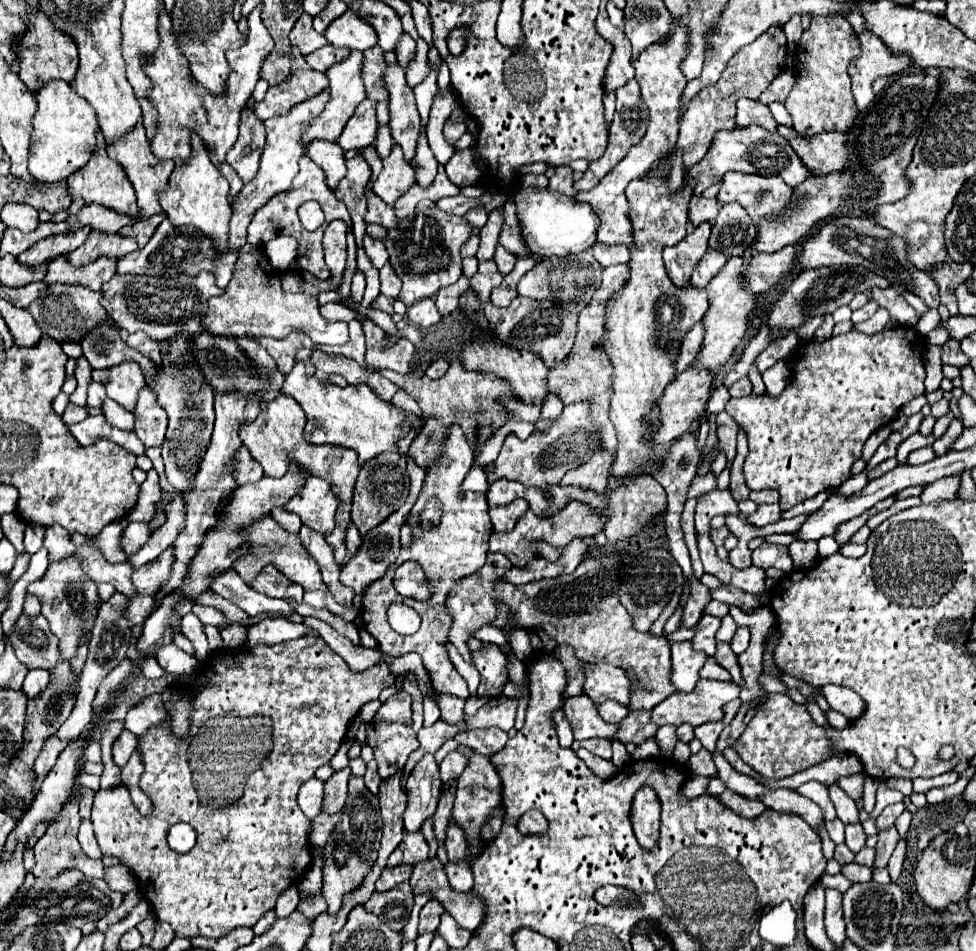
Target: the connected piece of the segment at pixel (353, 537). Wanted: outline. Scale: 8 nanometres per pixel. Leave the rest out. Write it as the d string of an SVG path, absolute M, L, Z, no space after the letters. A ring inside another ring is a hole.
M351 524L347 530L345 543L347 545L347 557L345 557L343 563L340 565L340 569L347 565L349 559L356 553L359 545L362 543L359 530L354 524Z

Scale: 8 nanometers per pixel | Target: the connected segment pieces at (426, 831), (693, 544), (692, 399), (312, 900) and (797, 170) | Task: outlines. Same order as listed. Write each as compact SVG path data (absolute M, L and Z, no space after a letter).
M427 819L425 825L421 827L421 833L429 845L429 857L435 857L437 853L437 841L435 841L435 835L433 835L433 819Z
M697 497L693 499L687 499L685 503L685 511L681 515L681 529L685 533L685 543L691 551L691 561L693 561L693 569L697 571L697 579L701 579L704 574L703 565L701 559L699 559L699 549L697 549L697 539L695 539L695 523L693 523L693 517L695 517L695 507L697 507Z
M689 367L687 371L677 375L677 381L669 383L665 389L665 395L657 401L661 415L659 415L659 425L655 425L657 429L653 435L653 443L669 443L673 439L679 439L683 433L687 433L691 423L703 417L709 395L713 391L713 383L715 383L715 375L709 373L707 369Z
M319 893L317 897L305 897L305 899L301 899L301 903L297 905L297 911L299 911L299 913L305 913L305 915L311 917L311 919L315 919L317 915L321 915L325 909L327 909L327 903L323 901L321 893Z
M749 125L745 129L733 129L733 131L721 131L713 139L713 147L709 153L701 159L701 163L693 165L685 175L685 185L693 189L693 195L699 197L709 185L719 183L721 177L727 171L741 171L741 173L755 173L761 177L773 177L779 175L789 187L801 185L809 177L809 169L801 163L789 141L785 141L779 133L769 133L757 125Z

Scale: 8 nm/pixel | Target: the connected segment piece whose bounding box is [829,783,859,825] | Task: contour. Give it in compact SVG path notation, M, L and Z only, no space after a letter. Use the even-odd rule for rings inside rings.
M829 785L829 793L831 793L831 801L837 809L837 817L847 825L847 823L855 823L859 821L859 813L857 813L857 805L855 801L839 787L839 785Z

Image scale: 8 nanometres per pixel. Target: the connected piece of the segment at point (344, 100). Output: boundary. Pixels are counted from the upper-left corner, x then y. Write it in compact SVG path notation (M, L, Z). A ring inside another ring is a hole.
M351 51L347 61L341 61L337 65L331 65L327 71L329 77L329 93L331 101L325 105L323 113L317 117L317 121L311 123L311 127L305 131L305 141L311 143L313 139L325 139L325 141L335 141L349 117L355 113L357 105L365 99L365 85L361 81L361 65L363 65L363 53L361 51Z

